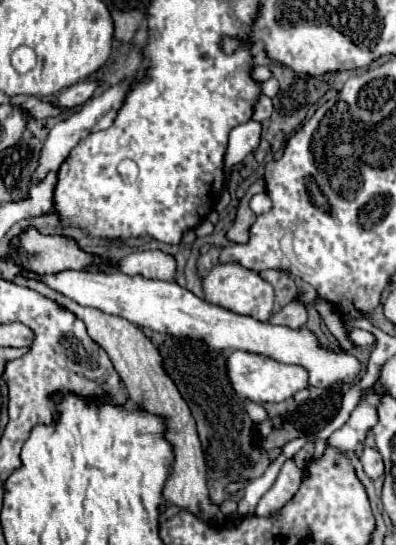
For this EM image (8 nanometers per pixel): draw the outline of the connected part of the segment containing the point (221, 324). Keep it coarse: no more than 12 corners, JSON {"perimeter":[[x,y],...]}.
{"perimeter":[[21,270],[81,306],[215,350],[301,364],[327,388],[359,372],[309,330],[239,316],[175,282]]}

